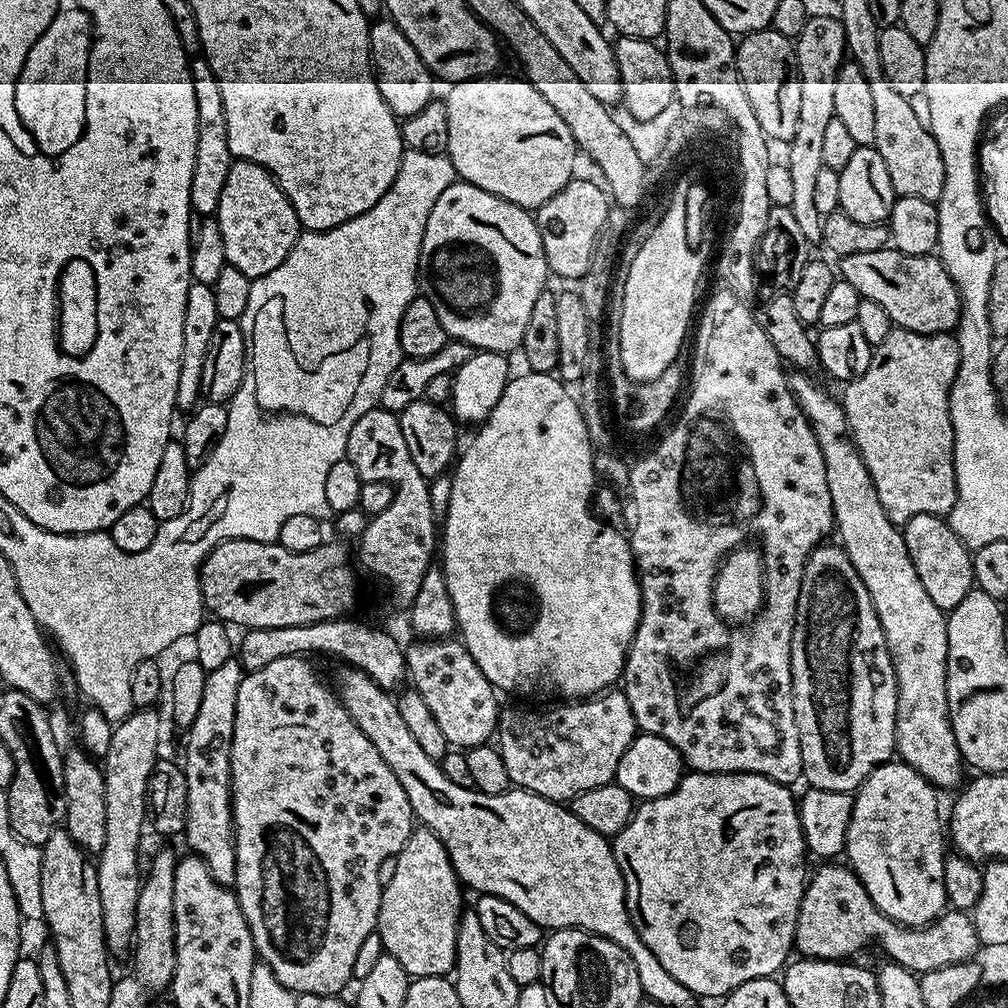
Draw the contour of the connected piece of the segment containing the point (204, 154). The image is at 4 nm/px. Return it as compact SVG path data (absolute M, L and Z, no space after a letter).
M202 56L193 57L189 61L195 102L198 106L198 138L195 142L194 173L190 182L190 200L193 211L197 215L215 215L218 202L221 200L222 187L226 175L234 159L229 148L226 134L225 107L222 106L221 86L216 75L210 70L208 61Z

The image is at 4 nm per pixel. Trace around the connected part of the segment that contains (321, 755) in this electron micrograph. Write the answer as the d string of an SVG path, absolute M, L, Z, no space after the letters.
M283 656L270 666L262 666L262 670L254 670L245 675L244 681L238 686L238 706L234 718L234 734L230 746L230 774L232 775L232 829L236 832L236 882L234 891L242 914L250 926L250 934L254 938L257 957L270 970L274 970L274 978L282 982L297 994L322 994L335 996L343 993L348 983L353 983L354 958L358 958L358 950L362 942L371 932L376 931L376 919L380 909L380 893L382 885L378 878L378 866L386 862L386 858L397 856L410 838L414 830L414 817L410 798L406 798L406 790L402 790L402 782L394 778L394 770L386 766L386 758L374 750L374 742L362 734L362 730L353 722L344 708L339 695L331 687L320 681L318 673L312 669L311 659L299 656Z

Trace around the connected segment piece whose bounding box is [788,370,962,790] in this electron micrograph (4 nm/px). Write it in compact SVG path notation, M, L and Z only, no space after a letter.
M793 371L788 385L818 438L822 462L826 462L826 486L830 486L832 519L838 525L839 543L874 602L886 646L892 655L896 671L896 752L903 763L911 764L937 789L955 789L961 783L962 757L948 713L948 622L945 613L934 606L930 594L926 594L922 582L918 582L903 531L892 523L882 510L882 502L878 502L874 482L855 440L849 435L843 403L808 376L803 371Z

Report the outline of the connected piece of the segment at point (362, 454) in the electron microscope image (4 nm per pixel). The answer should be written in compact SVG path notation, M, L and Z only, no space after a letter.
M379 406L372 408L350 429L346 442L346 458L358 470L361 480L370 482L386 482L394 491L390 506L382 510L379 519L392 524L421 524L428 528L434 524L432 507L430 506L429 481L414 466L410 458L410 449L406 447L406 438L402 434L402 426L397 413L387 412Z

